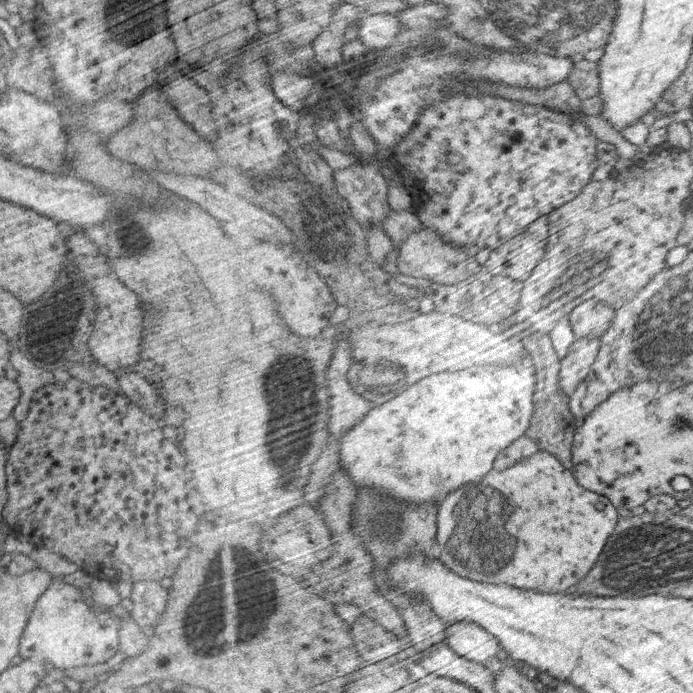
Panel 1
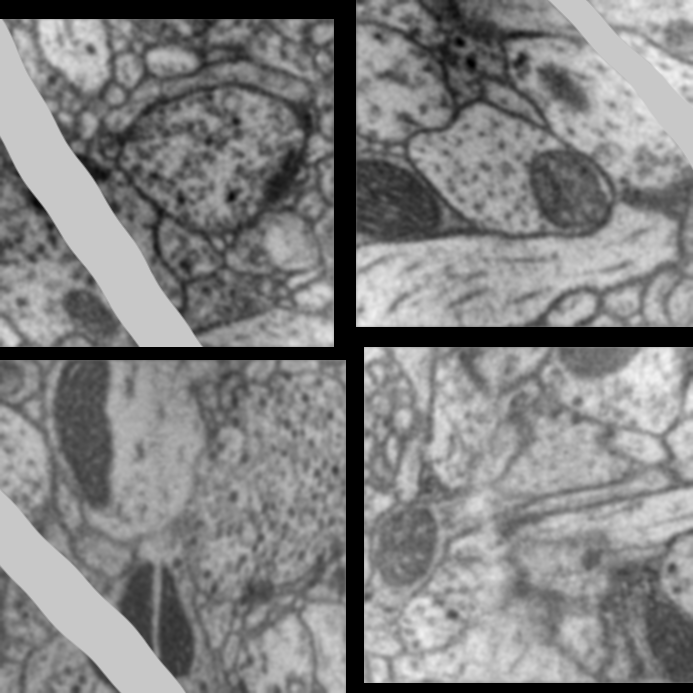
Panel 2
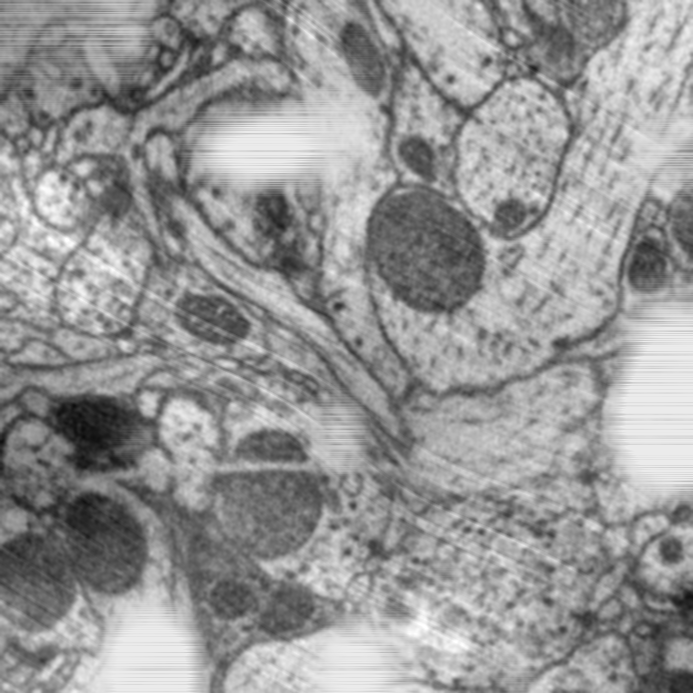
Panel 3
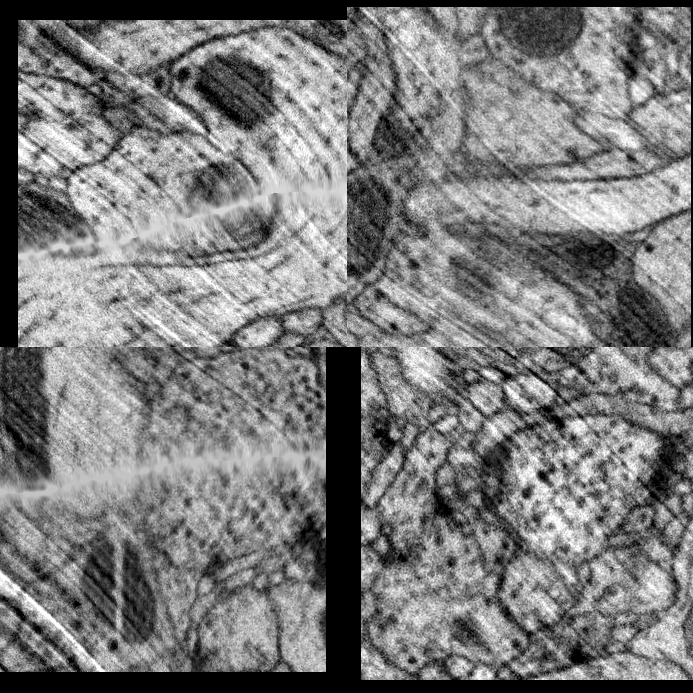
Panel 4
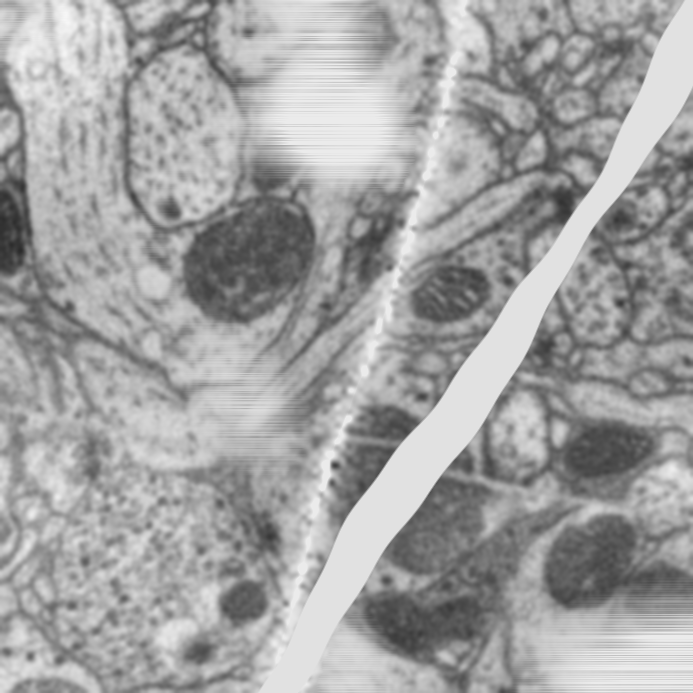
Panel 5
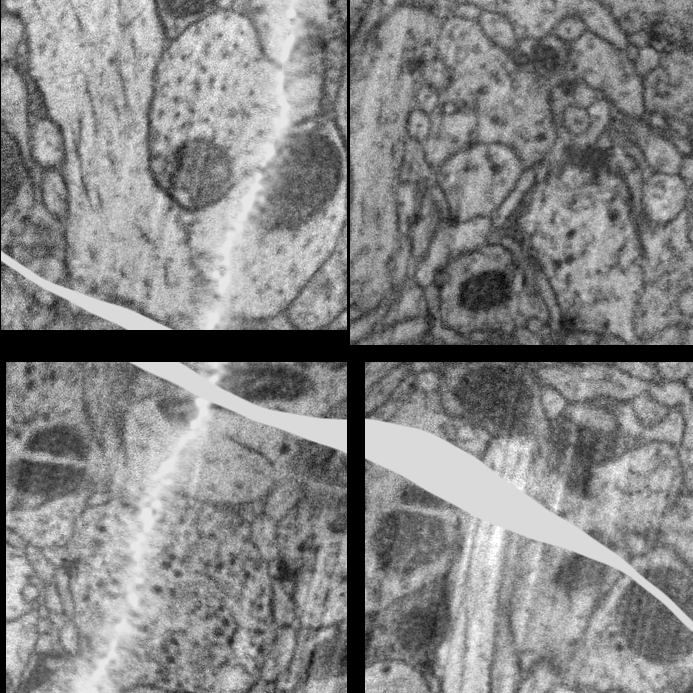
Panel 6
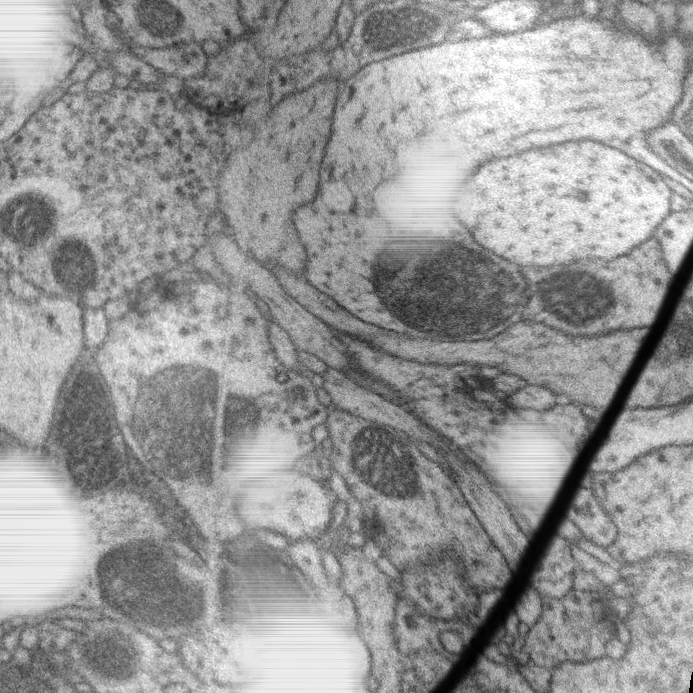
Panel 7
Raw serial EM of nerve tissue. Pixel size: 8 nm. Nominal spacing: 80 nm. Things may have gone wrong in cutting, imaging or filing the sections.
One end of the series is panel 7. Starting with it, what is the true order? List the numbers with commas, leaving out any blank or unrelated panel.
7, 5, 3, 6, 4, 2, 1

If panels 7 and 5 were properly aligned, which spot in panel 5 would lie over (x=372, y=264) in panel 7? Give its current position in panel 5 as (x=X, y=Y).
(x=214, y=324)

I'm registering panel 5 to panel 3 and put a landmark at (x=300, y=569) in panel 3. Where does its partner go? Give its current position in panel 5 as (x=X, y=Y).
(x=385, y=578)

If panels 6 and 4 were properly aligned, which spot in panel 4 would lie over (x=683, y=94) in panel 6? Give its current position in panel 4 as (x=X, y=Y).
(x=422, y=391)

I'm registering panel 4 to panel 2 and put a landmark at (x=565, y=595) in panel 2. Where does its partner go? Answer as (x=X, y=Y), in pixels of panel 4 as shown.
(x=523, y=282)

